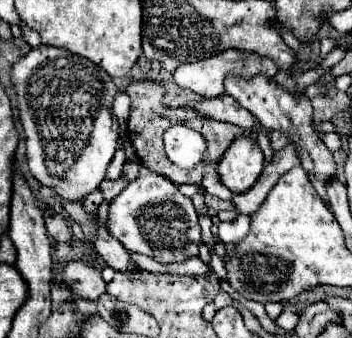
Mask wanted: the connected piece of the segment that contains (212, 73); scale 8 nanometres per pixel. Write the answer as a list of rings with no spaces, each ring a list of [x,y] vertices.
[[[224,51],[224,53],[218,53],[216,57],[178,65],[170,73],[170,79],[182,89],[192,89],[196,95],[216,97],[224,93],[222,83],[228,73],[240,73],[244,77],[252,77],[258,71],[262,71],[268,77],[274,77],[278,73],[276,65],[266,57],[258,59],[250,55],[246,57],[246,63],[244,63],[238,51]]]

